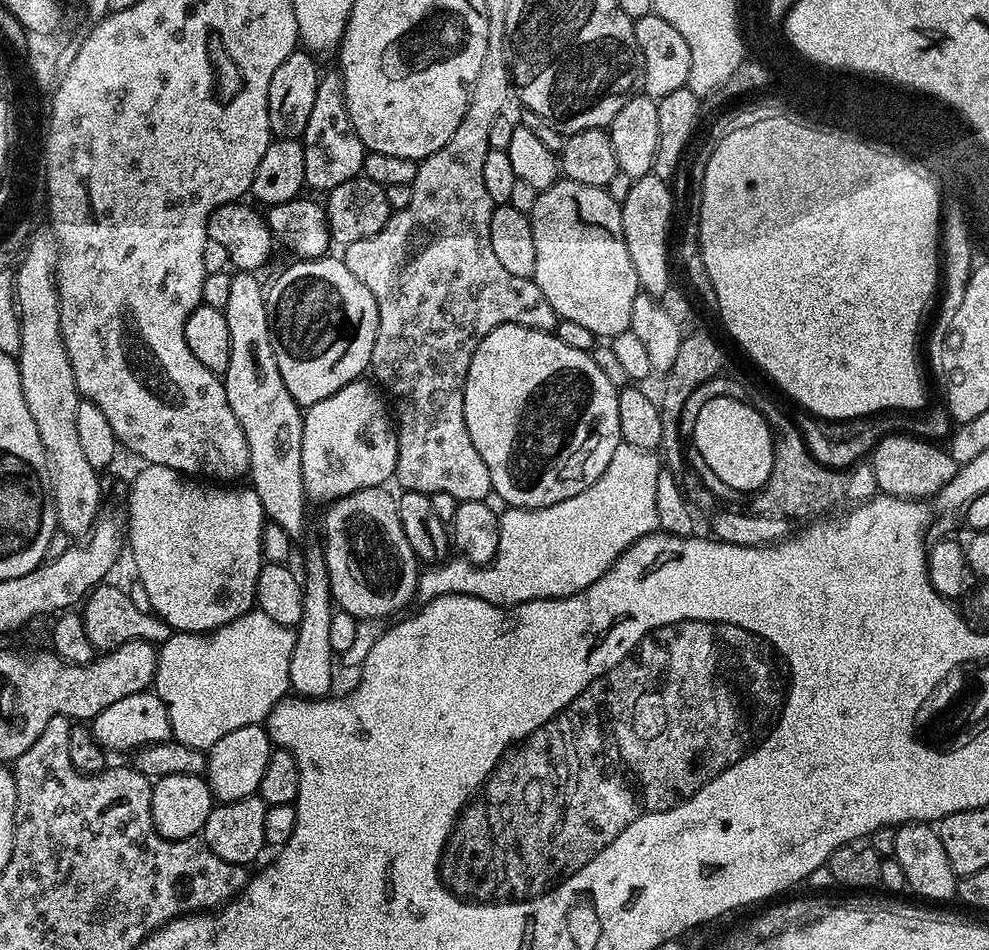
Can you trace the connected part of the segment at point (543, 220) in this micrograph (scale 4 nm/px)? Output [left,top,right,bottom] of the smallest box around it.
[530,178,641,338]

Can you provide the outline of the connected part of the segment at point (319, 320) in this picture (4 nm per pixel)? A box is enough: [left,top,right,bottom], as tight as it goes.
[266,254,380,410]

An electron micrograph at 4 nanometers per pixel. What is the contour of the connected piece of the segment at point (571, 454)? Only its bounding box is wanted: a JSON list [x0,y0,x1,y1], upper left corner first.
[464,324,622,508]

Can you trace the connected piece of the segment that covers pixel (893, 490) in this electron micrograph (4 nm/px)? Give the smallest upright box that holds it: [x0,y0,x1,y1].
[870,434,957,498]

